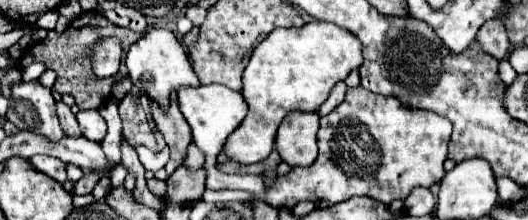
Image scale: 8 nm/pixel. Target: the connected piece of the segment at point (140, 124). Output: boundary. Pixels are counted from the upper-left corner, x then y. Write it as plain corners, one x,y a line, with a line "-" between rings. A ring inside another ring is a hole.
127,94
125,100
119,104
119,116
123,120
123,136
129,140
131,146
147,146
151,150
163,150
165,140
161,132
155,128
151,116
151,102
147,96
131,96

